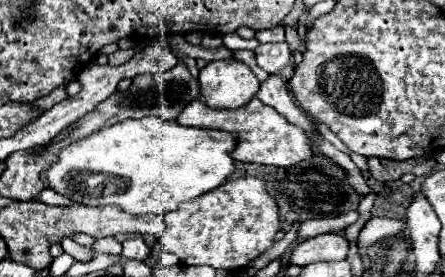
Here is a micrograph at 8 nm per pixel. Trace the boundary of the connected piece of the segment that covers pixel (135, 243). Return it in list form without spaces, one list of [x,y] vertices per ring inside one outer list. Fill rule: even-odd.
[[[140,236],[128,238],[122,242],[122,256],[126,258],[134,258],[134,260],[146,260],[150,254],[150,248],[144,244],[144,240]]]

